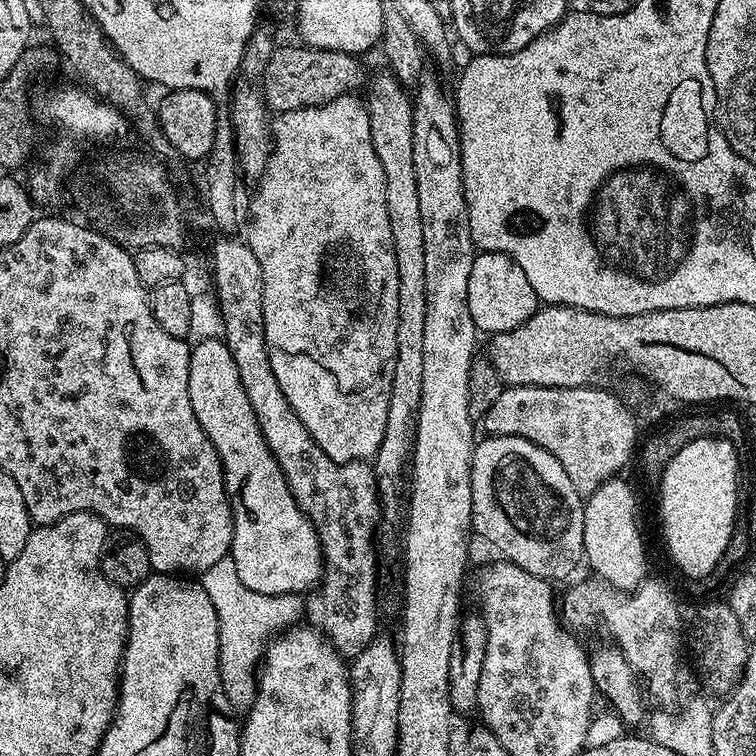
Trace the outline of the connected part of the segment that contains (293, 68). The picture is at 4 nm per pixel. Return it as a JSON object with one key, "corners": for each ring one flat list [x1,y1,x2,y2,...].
{"corners":[[280,46,275,49,275,57,268,64,262,85,269,109,289,112,299,108,317,108,339,96,359,93,359,88,365,87,364,68,353,53,299,47]]}

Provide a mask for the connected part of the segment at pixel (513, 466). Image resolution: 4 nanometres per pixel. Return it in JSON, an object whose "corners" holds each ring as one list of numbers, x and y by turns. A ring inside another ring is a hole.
{"corners":[[489,436,472,449,472,527,475,535,500,551,511,564,538,574,543,580,564,580,584,560,584,500,574,490,566,470,546,450,517,436]]}

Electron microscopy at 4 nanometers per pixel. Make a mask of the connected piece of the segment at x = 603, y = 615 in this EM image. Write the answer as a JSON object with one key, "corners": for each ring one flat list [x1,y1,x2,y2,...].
{"corners":[[653,578,645,579,633,592,619,592,605,580,591,579,578,581,562,596,563,623,577,630,592,628,596,620,601,620,613,636,609,637,622,650,625,662,642,677,646,688,648,683,647,691,660,700,674,695,676,671,680,668,680,608,671,590]]}

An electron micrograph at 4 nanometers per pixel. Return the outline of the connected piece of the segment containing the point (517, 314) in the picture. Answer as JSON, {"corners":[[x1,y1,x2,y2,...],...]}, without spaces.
{"corners":[[480,252,474,258,474,266,468,268,470,290,470,318,474,318,477,329,481,333,495,334,514,330,536,313,538,301,534,294,534,286,530,286,526,274,522,274,522,266,518,266,509,256,501,252]]}

